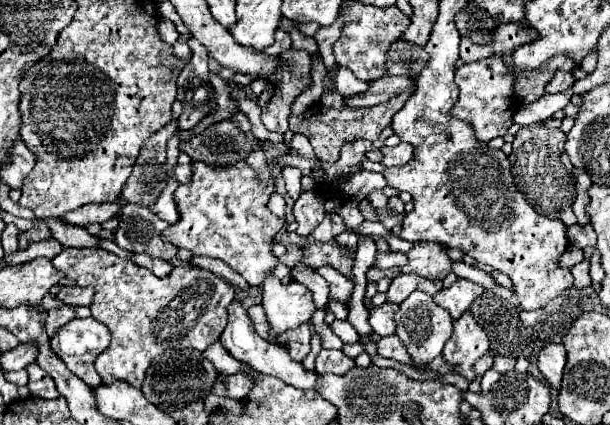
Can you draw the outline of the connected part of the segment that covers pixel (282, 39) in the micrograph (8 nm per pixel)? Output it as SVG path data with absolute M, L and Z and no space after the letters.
M275 30L275 42L273 42L269 48L265 48L263 52L265 52L267 56L279 56L281 52L285 52L285 50L289 50L289 48L291 48L289 34L283 32L283 30Z

